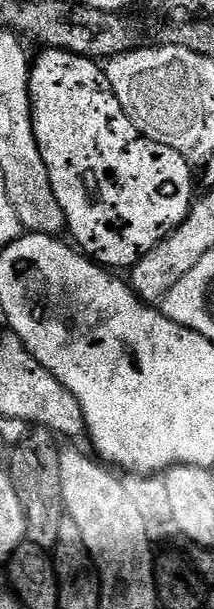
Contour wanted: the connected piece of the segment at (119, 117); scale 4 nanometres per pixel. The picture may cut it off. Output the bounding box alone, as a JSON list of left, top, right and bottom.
[29,49,195,271]

